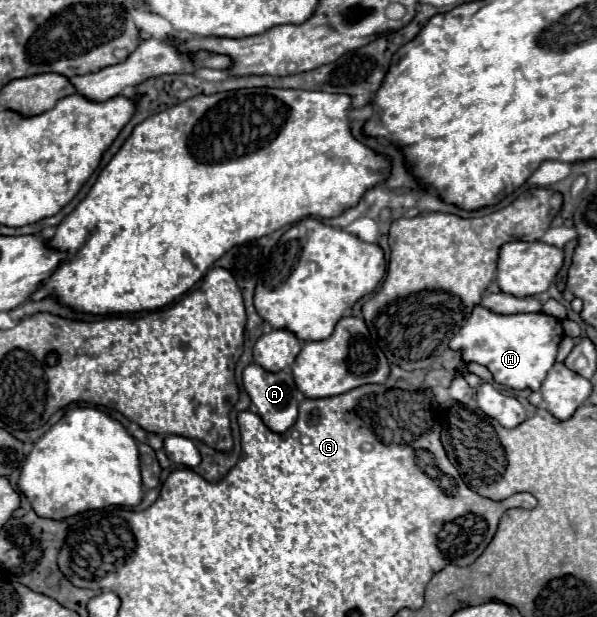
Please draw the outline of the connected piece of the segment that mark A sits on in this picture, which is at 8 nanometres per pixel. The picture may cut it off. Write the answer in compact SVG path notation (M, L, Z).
M253 363L243 371L243 387L249 393L253 405L257 407L259 417L273 433L285 433L289 427L293 427L293 423L297 421L297 407L305 397L295 387L295 381L289 369L279 371L279 373L269 373L263 367Z

